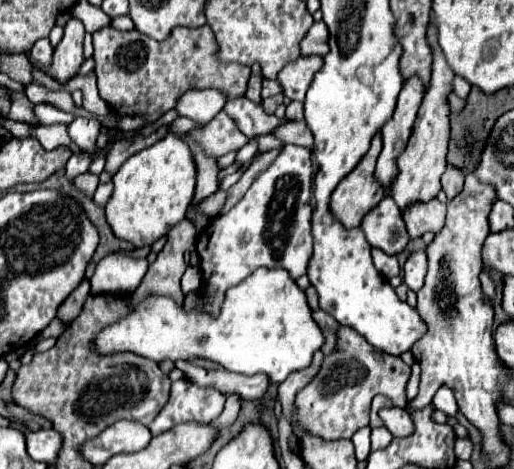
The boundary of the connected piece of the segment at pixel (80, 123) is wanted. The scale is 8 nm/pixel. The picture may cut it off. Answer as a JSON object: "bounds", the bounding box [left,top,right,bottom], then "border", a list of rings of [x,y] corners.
{"bounds":[69,117,101,151],"border":[[[77,117],[69,127],[69,137],[71,141],[83,151],[83,149],[91,149],[91,145],[95,145],[95,139],[99,135],[101,125],[97,121],[85,119],[85,117]]]}

